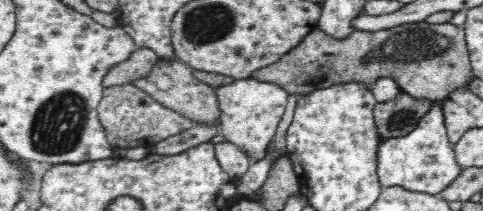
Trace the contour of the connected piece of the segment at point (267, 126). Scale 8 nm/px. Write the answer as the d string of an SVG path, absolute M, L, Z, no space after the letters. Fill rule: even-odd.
M253 77L234 80L231 85L216 89L216 93L220 102L222 123L219 127L219 139L238 145L251 162L265 159L277 125L287 111L290 94L279 84L262 82Z

